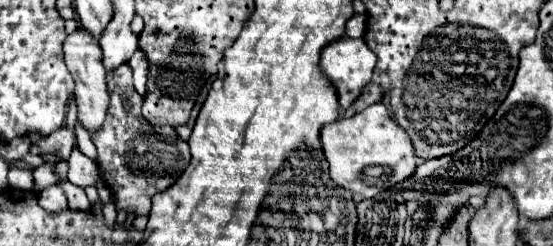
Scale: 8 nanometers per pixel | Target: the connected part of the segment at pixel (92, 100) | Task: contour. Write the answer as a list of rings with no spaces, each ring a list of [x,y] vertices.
[[[78,29],[76,33],[68,35],[64,41],[64,59],[66,59],[66,67],[70,69],[76,81],[74,101],[78,109],[78,121],[90,135],[94,135],[104,125],[108,103],[110,103],[106,91],[106,71],[102,67],[102,51],[98,43],[92,43],[92,39],[88,39],[88,33],[84,29]]]

